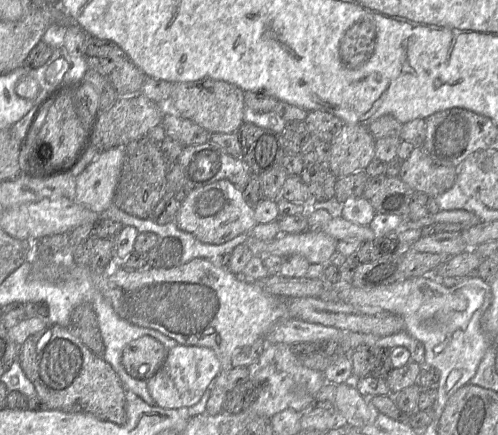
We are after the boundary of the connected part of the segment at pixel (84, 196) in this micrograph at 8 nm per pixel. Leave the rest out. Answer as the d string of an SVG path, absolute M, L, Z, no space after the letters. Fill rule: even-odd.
M125 147L101 151L77 177L74 201L96 213L108 209L120 179Z

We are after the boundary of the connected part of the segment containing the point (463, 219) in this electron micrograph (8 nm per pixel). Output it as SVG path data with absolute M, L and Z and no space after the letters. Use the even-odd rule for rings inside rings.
M462 209L437 210L436 212L417 220L402 219L402 222L392 231L392 233L399 234L400 232L409 229L421 229L434 223L459 223L465 228L479 222L481 222L480 218L473 212Z

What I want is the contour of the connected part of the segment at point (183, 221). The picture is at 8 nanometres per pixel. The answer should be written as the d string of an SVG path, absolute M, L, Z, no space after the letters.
M220 180L188 192L174 222L180 230L211 245L221 245L240 235L247 235L258 224L254 207L245 200L243 190L229 180Z

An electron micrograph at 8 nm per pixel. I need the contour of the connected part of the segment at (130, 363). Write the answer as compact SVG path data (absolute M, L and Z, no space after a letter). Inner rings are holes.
M142 337L130 342L123 350L122 364L133 378L148 381L162 367L167 351L158 340Z

